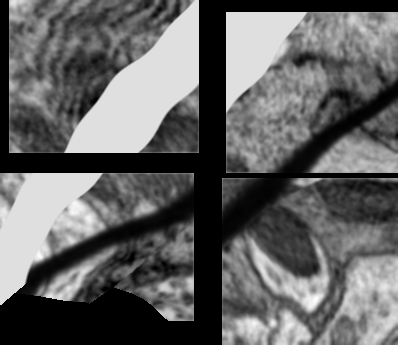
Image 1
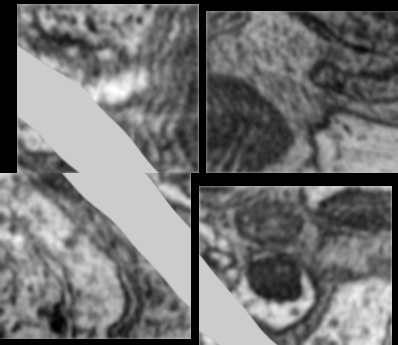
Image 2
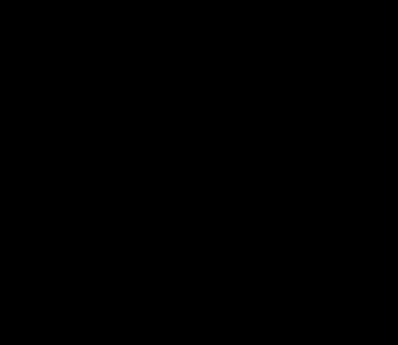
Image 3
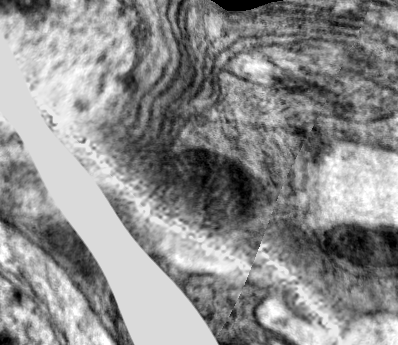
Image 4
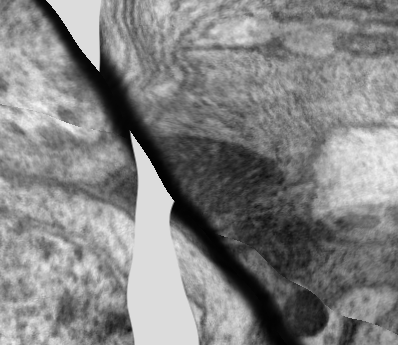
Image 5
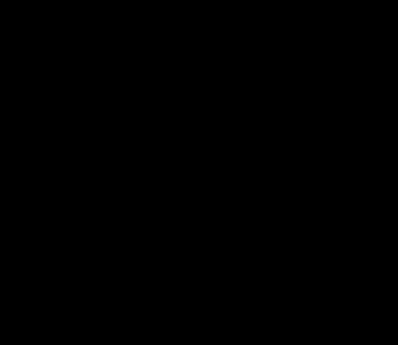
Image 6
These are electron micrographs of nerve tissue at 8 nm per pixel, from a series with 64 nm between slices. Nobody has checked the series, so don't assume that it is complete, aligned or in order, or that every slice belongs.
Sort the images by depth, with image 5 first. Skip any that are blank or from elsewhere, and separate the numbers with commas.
5, 4, 2, 1

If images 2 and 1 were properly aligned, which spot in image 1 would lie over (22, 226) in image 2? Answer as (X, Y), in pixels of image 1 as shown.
(6, 192)

